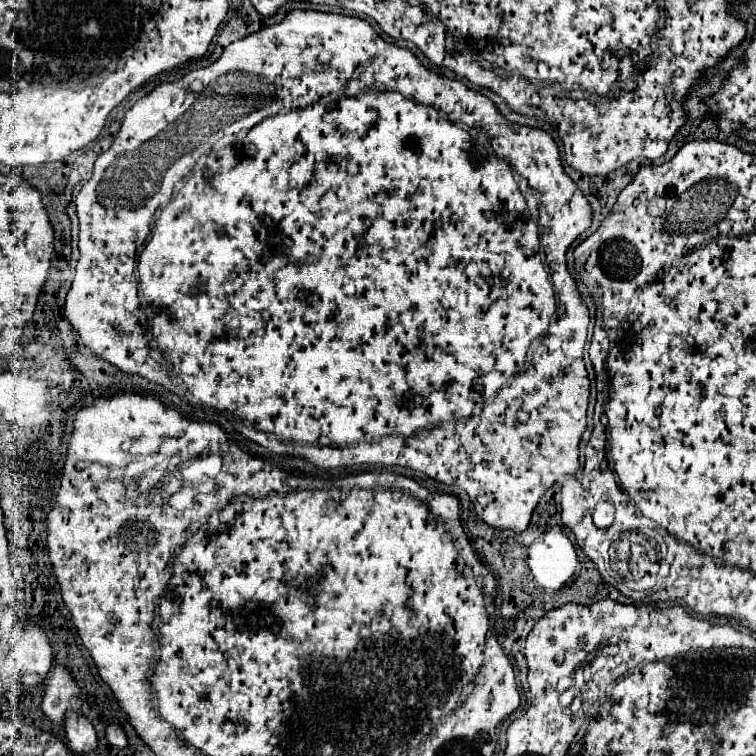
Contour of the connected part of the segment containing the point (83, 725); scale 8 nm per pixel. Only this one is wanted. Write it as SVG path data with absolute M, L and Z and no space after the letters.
M68 711L64 715L64 729L68 745L74 753L92 753L98 747L96 731L82 711Z

